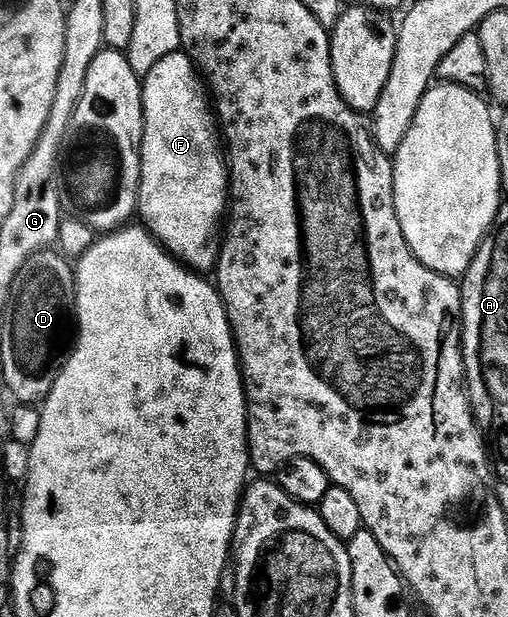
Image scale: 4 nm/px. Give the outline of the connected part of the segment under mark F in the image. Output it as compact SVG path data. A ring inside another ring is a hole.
M178 52L164 57L160 66L144 75L142 94L145 126L141 141L141 191L137 193L140 221L174 258L198 272L212 271L221 255L223 219L227 214L231 183L219 137L219 122L211 109L206 83L189 55Z

